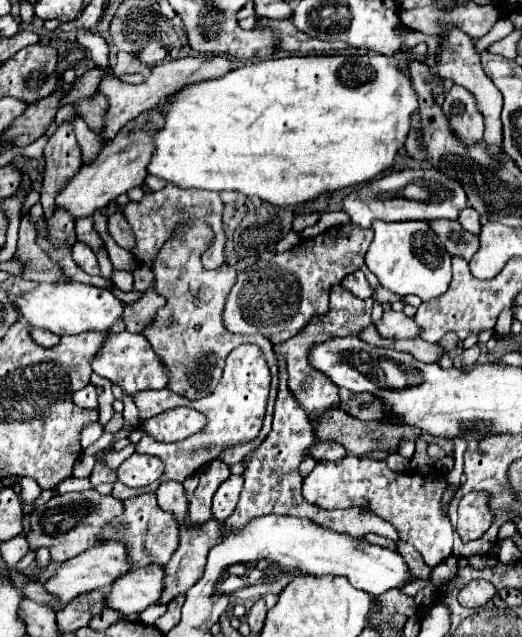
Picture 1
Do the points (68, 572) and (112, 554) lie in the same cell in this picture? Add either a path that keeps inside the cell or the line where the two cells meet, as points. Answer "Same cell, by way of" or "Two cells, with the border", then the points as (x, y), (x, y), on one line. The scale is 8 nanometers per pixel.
Same cell, by way of (90, 562)

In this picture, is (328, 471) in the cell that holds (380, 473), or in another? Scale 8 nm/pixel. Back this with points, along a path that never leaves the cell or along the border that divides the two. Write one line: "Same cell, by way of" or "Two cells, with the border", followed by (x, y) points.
Same cell, by way of (354, 471)

